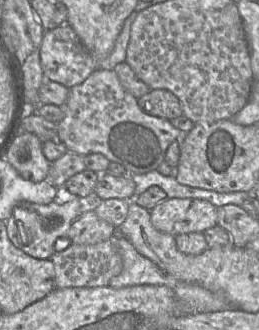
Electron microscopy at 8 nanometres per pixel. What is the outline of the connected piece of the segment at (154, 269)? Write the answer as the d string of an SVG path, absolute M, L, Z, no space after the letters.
M116 234L112 240L122 257L123 269L118 276L111 279L109 287L118 289L139 285L167 285L172 289L175 280L163 273L151 260L139 254L125 237Z

